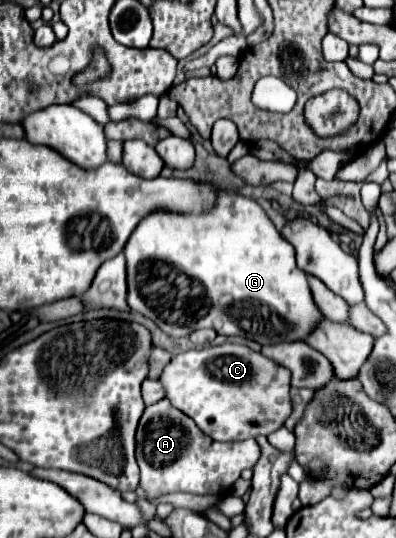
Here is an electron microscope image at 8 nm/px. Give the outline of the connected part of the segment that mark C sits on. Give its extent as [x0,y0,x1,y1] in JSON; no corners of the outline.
[160,342,292,442]

